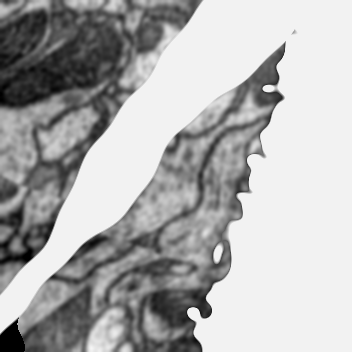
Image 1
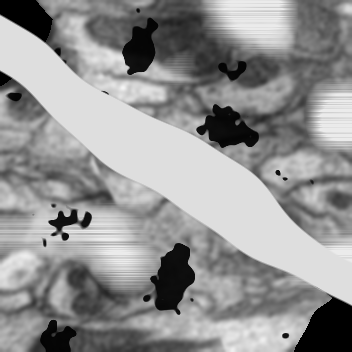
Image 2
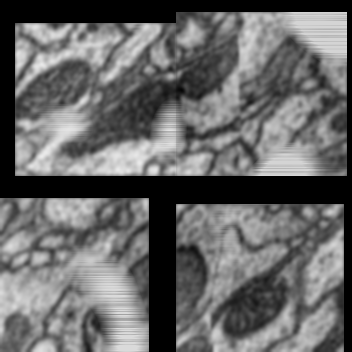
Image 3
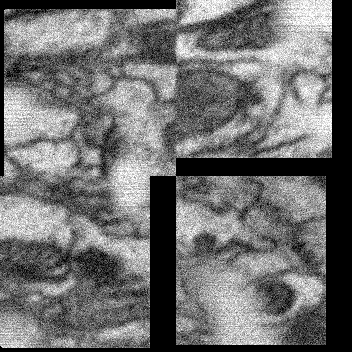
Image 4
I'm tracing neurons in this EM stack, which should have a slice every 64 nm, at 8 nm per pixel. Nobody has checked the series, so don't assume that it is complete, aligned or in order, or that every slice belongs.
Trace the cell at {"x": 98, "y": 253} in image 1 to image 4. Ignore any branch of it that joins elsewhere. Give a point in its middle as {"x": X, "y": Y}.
{"x": 310, "y": 253}

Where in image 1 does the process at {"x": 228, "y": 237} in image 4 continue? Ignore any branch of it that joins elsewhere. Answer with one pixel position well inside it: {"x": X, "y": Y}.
{"x": 71, "y": 131}

